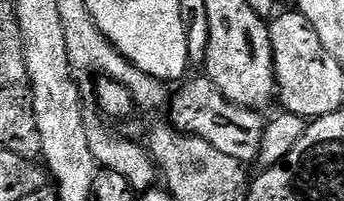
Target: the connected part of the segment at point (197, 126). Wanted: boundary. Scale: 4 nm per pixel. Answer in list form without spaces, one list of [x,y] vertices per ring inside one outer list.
[[[198,75],[194,81],[188,81],[186,80],[180,86],[182,89],[178,93],[174,92],[171,97],[173,128],[178,133],[188,133],[190,137],[198,137],[211,143],[211,147],[223,151],[223,155],[231,155],[231,159],[242,163],[256,162],[259,143],[263,143],[266,118],[256,109],[245,109],[228,101],[204,75]]]

